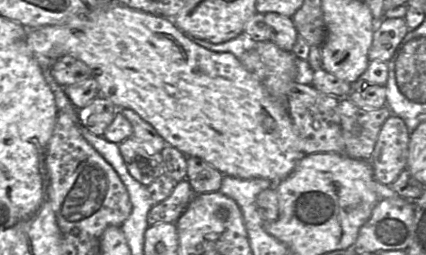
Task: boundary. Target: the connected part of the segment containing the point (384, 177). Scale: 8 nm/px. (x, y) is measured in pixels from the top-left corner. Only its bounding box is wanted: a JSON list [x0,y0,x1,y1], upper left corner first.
[370,115,410,186]

